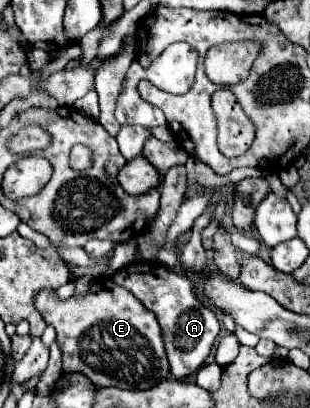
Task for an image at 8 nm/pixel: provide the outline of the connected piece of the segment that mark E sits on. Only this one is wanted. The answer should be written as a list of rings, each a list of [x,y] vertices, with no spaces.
[[[97,277],[85,297],[71,297],[67,301],[55,299],[53,291],[41,291],[35,295],[35,307],[57,331],[65,373],[83,373],[97,387],[113,385],[139,391],[151,389],[163,379],[171,379],[155,313],[143,309],[127,289],[115,285],[111,279]]]

